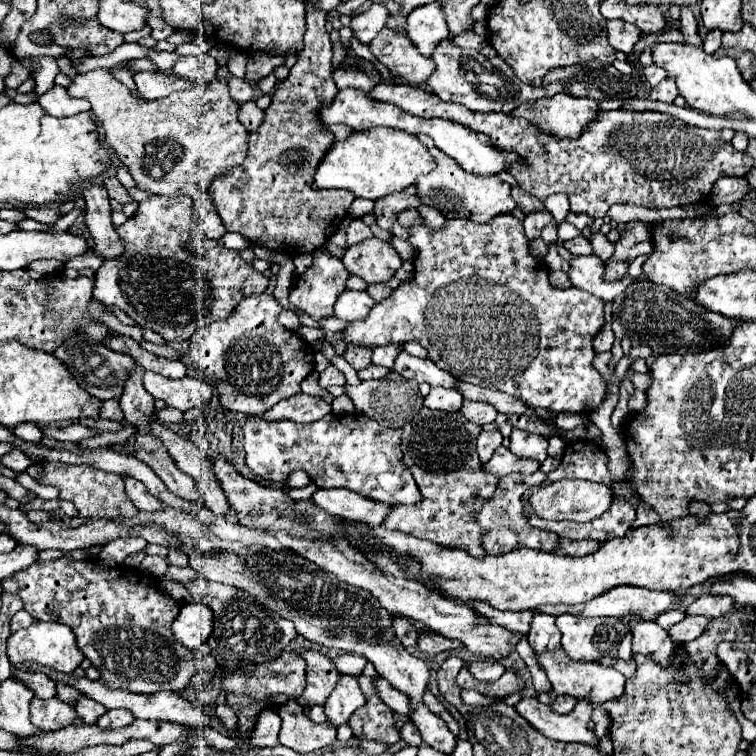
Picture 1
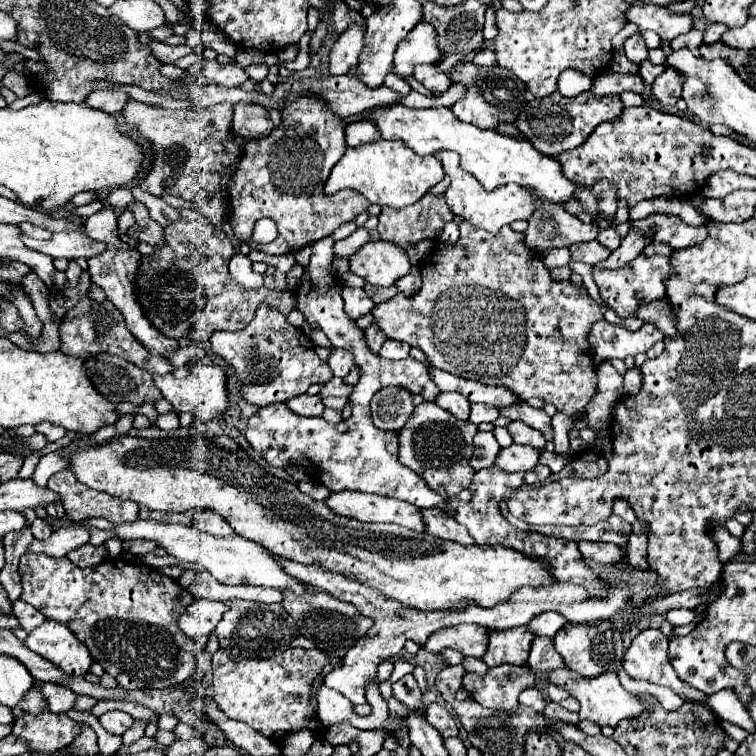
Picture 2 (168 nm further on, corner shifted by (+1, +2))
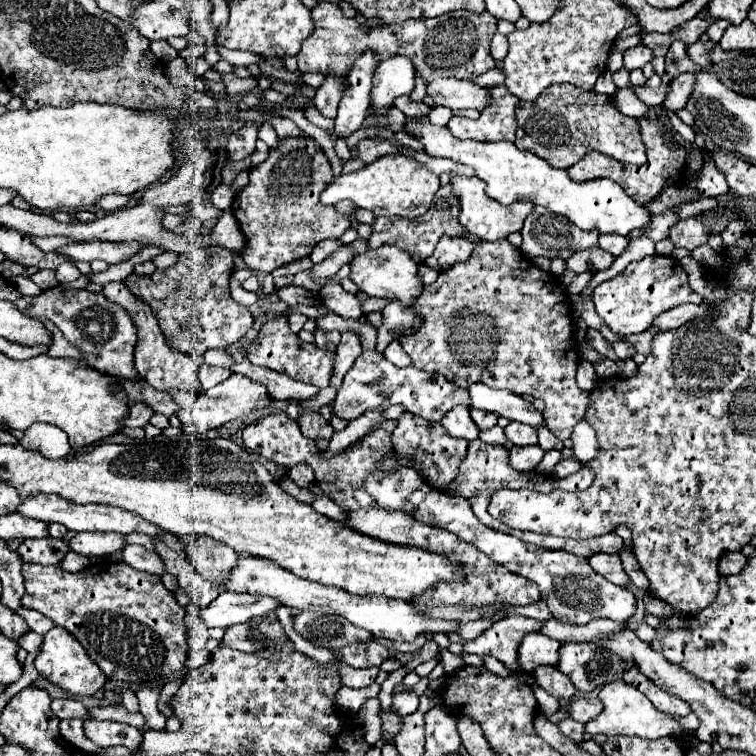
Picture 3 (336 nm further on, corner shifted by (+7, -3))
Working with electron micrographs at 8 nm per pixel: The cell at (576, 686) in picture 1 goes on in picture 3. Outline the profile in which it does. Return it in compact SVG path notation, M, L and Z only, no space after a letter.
M614 681L610 685L606 685L598 697L604 701L604 711L598 715L596 721L590 721L586 725L586 731L590 735L636 735L642 739L662 739L662 737L674 737L674 739L696 739L694 731L684 731L678 721L670 719L670 715L660 713L640 691L636 691L634 687L630 687L628 683Z

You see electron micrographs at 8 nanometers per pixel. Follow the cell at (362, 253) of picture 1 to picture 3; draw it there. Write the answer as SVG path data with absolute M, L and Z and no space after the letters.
M382 245L380 249L368 249L362 255L356 255L350 263L352 273L350 279L358 285L358 289L370 297L384 297L384 299L398 299L402 307L412 307L414 299L422 293L422 279L418 275L418 263L406 255L406 251L398 251L398 247Z

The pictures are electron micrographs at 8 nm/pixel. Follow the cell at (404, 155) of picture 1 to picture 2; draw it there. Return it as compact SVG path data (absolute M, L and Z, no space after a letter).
M392 138L392 140L364 142L356 148L346 148L340 162L332 168L332 174L324 184L324 192L334 194L342 188L354 188L360 194L364 194L372 204L402 208L420 200L442 178L444 170L438 158L420 156L414 150L408 150L404 142Z

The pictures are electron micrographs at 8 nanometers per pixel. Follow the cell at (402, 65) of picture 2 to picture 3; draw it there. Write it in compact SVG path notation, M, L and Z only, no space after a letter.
M396 55L378 65L374 73L374 91L370 91L370 107L374 115L380 117L376 127L388 127L386 115L394 107L394 99L400 95L410 95L414 89L416 71L410 59Z

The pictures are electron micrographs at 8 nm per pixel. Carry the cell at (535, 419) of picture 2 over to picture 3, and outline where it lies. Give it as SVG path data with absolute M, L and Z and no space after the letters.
M540 427L538 429L538 445L544 449L544 451L550 451L550 449L556 449L556 451L562 451L564 445L558 437L554 437L554 433L548 429L548 427Z

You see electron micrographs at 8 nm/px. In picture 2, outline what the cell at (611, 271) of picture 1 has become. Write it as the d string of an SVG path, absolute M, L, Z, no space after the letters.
M630 230L628 236L622 238L620 248L614 250L614 252L608 256L608 260L600 262L598 268L622 268L624 264L628 264L630 260L634 260L636 256L640 256L642 250L644 250L644 246L648 246L648 244L650 244L648 236L642 236L640 232Z

